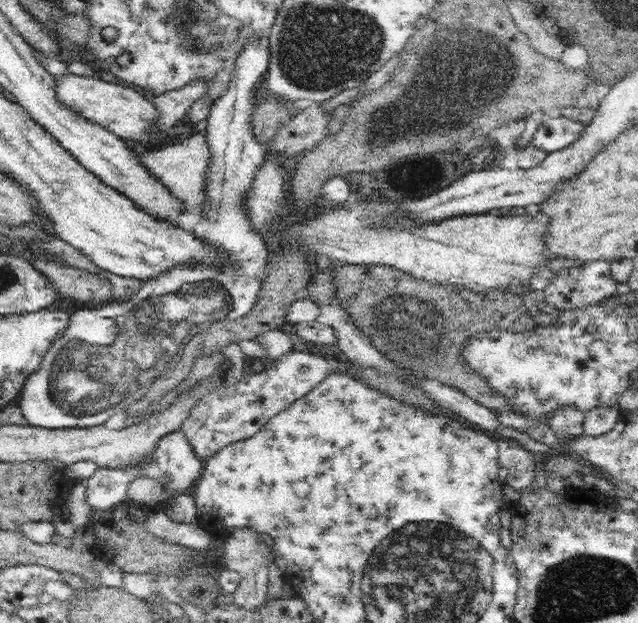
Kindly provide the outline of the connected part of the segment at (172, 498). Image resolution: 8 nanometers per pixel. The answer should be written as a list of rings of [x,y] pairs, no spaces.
[[[174,431],[165,436],[155,452],[155,461],[161,470],[160,487],[164,500],[160,505],[167,510],[174,508],[181,494],[192,494],[201,478],[204,464],[201,462],[182,434]]]

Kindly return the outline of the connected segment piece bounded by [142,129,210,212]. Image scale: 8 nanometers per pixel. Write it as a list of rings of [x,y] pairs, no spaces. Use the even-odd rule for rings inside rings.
[[[199,129],[198,133],[192,135],[190,140],[176,144],[176,146],[166,146],[166,148],[158,149],[156,152],[150,152],[148,156],[142,156],[142,164],[154,174],[160,176],[160,180],[172,190],[172,194],[186,205],[186,211],[197,211],[203,200],[202,188],[204,188],[204,170],[208,166],[210,160],[210,151],[207,136],[202,134]]]

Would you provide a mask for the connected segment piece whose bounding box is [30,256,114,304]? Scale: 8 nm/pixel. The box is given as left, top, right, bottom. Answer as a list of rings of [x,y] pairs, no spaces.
[[[31,257],[33,265],[45,275],[62,297],[73,298],[85,304],[106,302],[113,299],[114,285],[111,280],[100,278],[98,272],[66,265],[60,259]]]

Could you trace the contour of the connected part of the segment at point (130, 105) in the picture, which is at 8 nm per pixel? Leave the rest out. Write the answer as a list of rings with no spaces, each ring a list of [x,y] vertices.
[[[68,70],[54,77],[54,80],[54,95],[58,103],[69,108],[70,112],[76,112],[85,120],[100,124],[104,129],[129,142],[139,141],[140,136],[153,126],[157,118],[156,109],[150,98],[132,88],[104,82],[96,77],[80,76]]]

